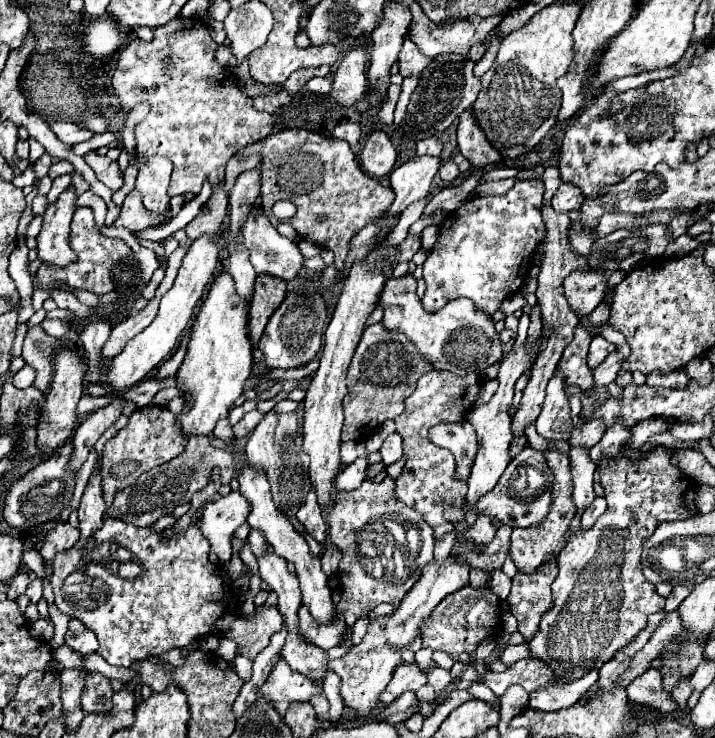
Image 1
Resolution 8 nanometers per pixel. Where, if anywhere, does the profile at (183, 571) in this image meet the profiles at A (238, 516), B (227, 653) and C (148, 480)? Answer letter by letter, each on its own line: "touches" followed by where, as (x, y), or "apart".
A: touches (203, 534)
B: touches (231, 641)
C: touches (126, 521)

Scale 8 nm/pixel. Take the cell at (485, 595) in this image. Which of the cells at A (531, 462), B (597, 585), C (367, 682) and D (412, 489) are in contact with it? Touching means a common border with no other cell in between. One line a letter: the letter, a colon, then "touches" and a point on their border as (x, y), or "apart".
A: apart
B: apart
C: touches (437, 604)
D: apart

